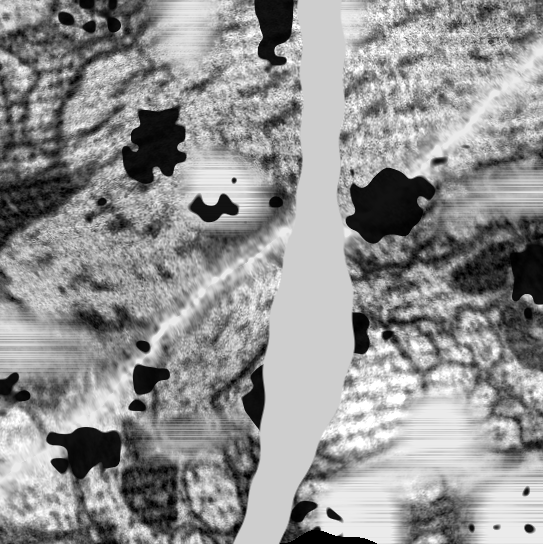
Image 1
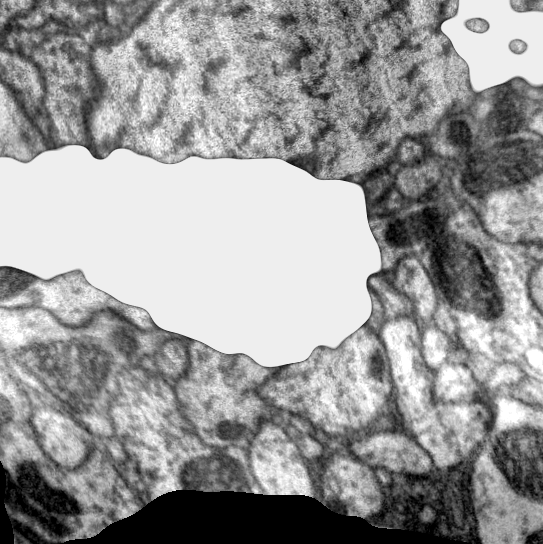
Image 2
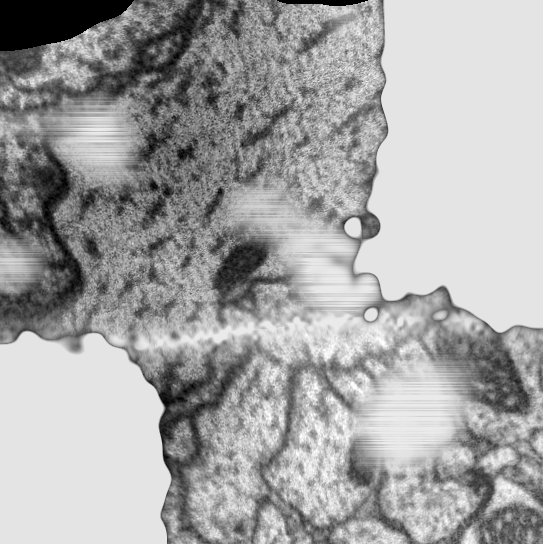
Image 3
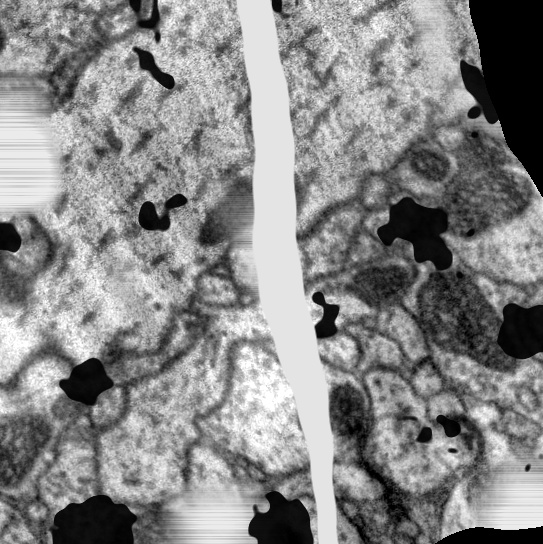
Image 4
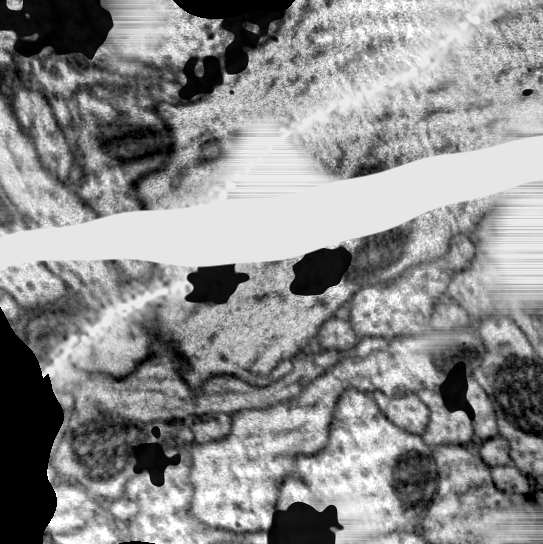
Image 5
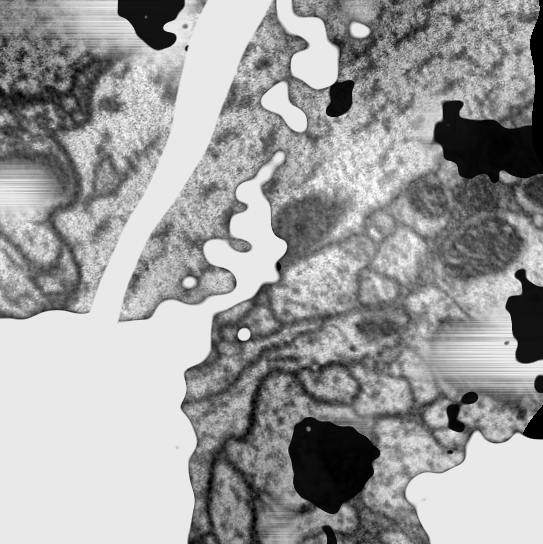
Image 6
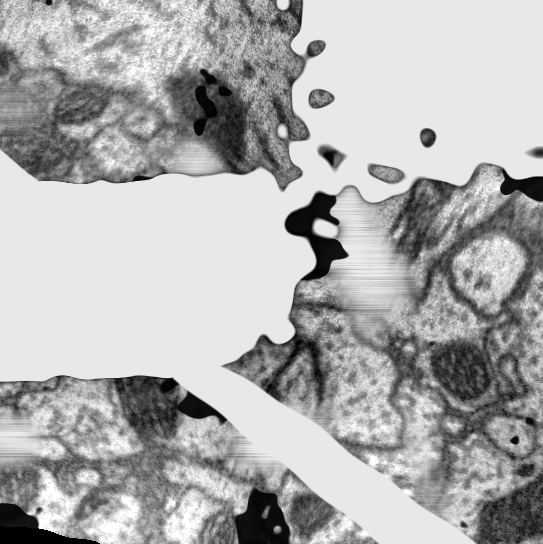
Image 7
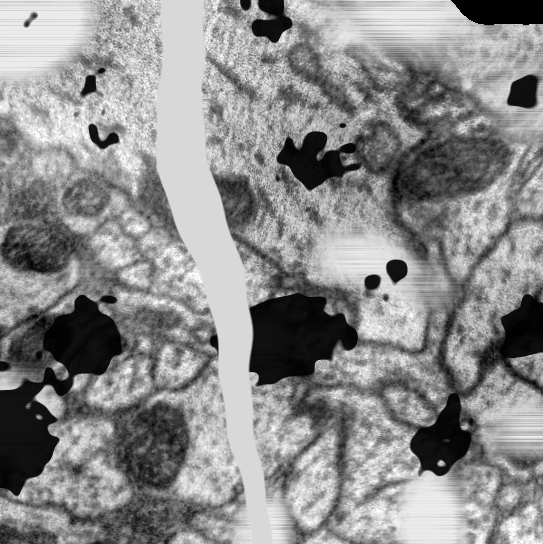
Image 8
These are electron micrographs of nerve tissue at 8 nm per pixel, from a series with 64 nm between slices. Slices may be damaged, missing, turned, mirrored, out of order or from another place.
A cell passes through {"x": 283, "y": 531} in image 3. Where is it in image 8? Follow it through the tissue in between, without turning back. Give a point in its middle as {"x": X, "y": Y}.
{"x": 310, "y": 487}

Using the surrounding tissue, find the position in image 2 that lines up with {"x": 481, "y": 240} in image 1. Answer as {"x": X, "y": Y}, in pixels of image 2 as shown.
{"x": 427, "y": 196}

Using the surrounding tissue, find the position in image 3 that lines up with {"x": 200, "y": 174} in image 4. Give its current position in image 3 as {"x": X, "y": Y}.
{"x": 227, "y": 220}

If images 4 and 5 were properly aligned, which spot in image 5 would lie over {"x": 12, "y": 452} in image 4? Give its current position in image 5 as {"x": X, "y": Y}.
{"x": 110, "y": 452}

